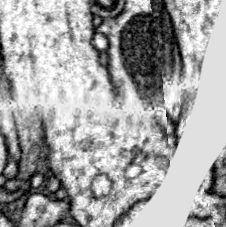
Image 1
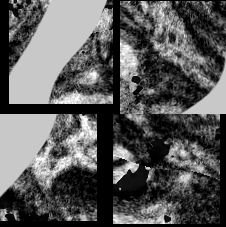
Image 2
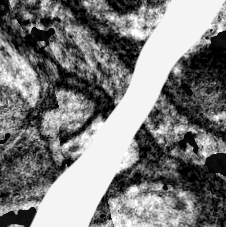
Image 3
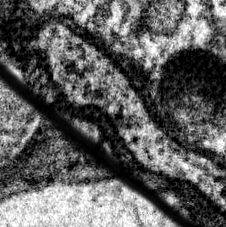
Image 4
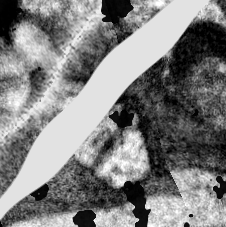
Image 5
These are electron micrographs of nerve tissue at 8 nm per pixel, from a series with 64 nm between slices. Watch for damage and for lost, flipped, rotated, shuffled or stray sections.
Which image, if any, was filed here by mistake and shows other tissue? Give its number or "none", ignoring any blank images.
1

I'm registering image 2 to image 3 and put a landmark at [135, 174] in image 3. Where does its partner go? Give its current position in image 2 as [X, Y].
[153, 187]

